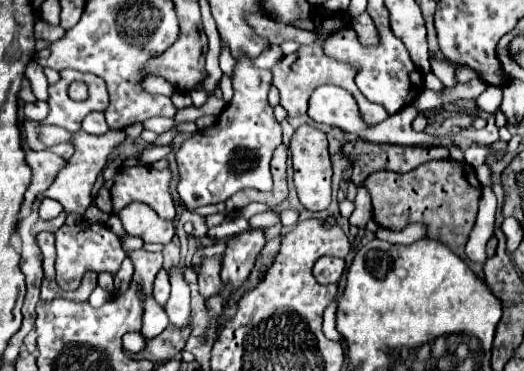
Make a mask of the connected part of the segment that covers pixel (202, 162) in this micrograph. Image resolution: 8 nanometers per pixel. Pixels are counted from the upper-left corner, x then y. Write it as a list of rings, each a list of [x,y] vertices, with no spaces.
[[[248,56],[236,58],[232,72],[234,98],[218,116],[218,124],[208,130],[194,132],[176,152],[178,164],[178,194],[190,210],[204,204],[226,202],[234,192],[244,188],[272,190],[270,160],[272,152],[280,146],[280,124],[272,116],[268,104],[268,90],[272,86],[272,72],[260,70]]]

